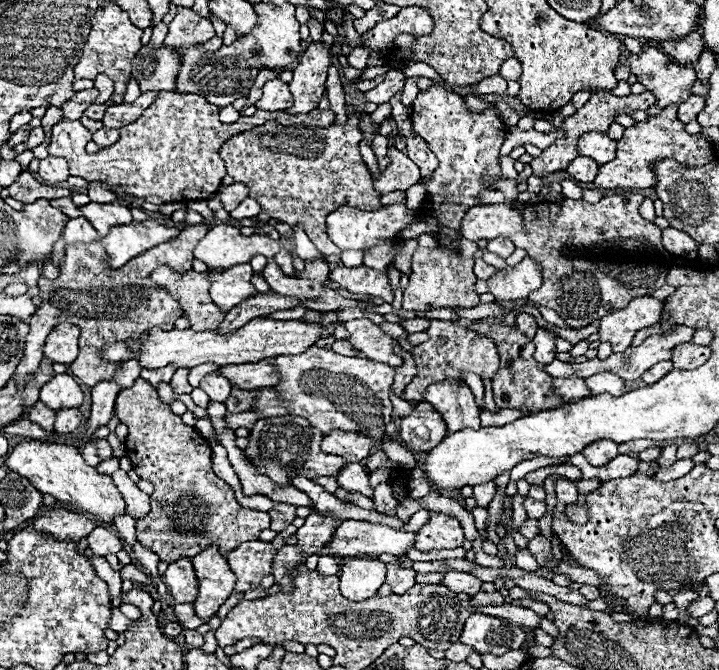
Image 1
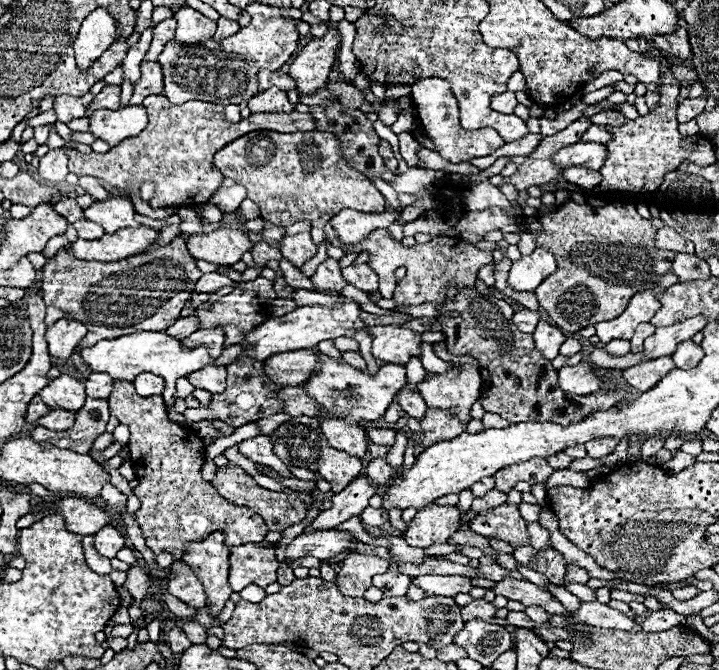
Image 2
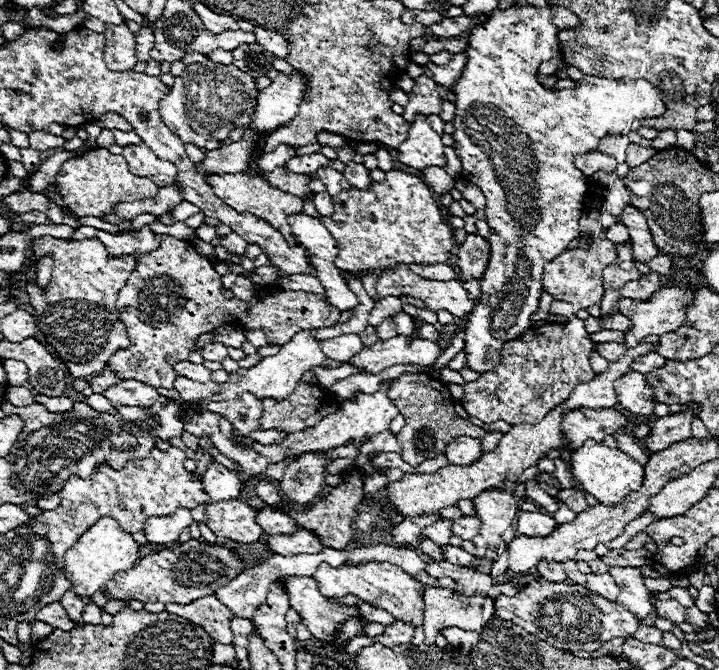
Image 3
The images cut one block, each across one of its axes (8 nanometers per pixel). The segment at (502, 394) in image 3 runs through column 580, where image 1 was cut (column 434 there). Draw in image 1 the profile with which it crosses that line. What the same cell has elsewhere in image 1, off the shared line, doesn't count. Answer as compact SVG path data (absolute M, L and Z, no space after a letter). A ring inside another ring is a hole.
M430 320L430 328L426 330L426 334L430 336L428 342L414 346L414 352L412 352L418 366L418 376L404 390L406 400L424 400L422 392L424 388L428 388L428 384L458 380L458 372L462 370L476 372L482 378L492 378L496 374L500 360L492 340L478 338L474 332L466 330L464 326L458 326L454 322L444 322L444 320Z

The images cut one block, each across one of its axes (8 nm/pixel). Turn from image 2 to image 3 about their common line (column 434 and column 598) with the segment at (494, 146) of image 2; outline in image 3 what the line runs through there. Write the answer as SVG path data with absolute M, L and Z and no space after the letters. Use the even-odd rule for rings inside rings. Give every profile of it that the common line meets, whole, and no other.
M524 6L524 8L508 8L508 10L494 10L486 22L478 24L472 34L468 36L468 48L466 48L466 68L462 72L462 76L456 80L454 84L454 94L456 94L456 118L454 118L454 134L452 138L454 142L454 150L462 162L462 180L468 180L472 184L476 184L484 196L486 196L486 222L492 230L492 234L488 236L490 242L490 260L488 260L488 268L480 280L480 304L474 306L474 310L468 314L466 318L466 326L464 326L464 352L466 352L466 366L474 372L488 372L492 370L498 362L500 362L500 352L504 348L504 344L516 336L520 336L520 332L524 332L532 322L530 316L536 312L538 302L540 302L540 294L542 294L542 272L544 266L548 262L552 262L556 256L560 256L568 244L580 236L580 218L582 218L582 208L588 196L588 184L584 174L574 166L574 158L576 154L588 154L592 150L598 150L598 144L604 136L608 134L620 134L626 136L630 132L630 124L636 118L656 118L664 114L664 102L660 100L660 96L656 94L656 88L652 84L648 84L648 80L606 80L606 78L599 78L596 76L585 76L579 83L579 86L573 89L563 89L560 92L554 90L546 90L540 82L538 82L538 66L544 60L552 60L554 56L560 54L558 48L558 38L556 38L556 30L558 28L572 28L578 24L576 14L572 14L570 10L561 6L546 6L546 8L534 8L534 6Z

